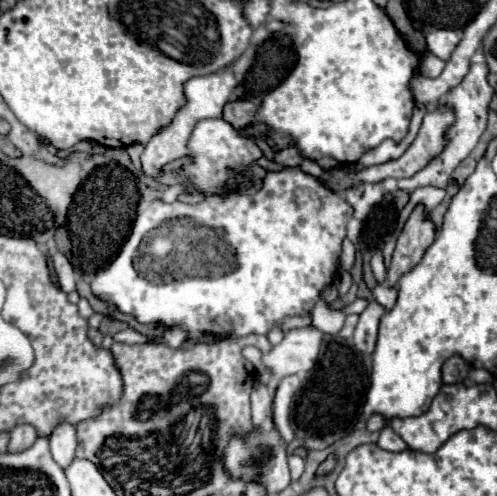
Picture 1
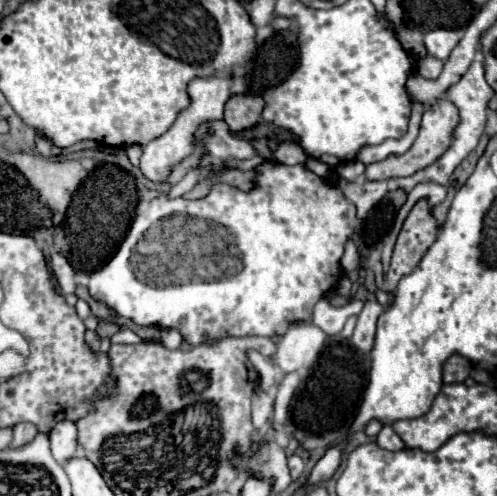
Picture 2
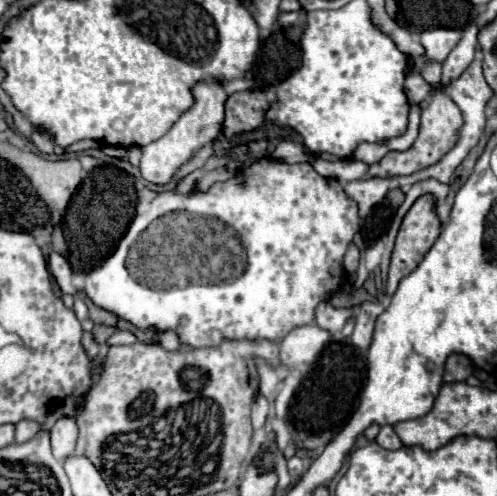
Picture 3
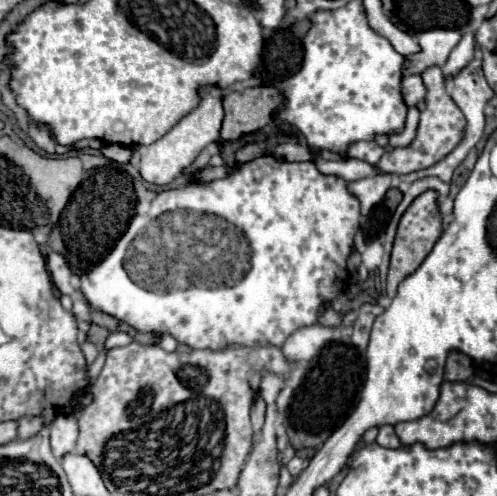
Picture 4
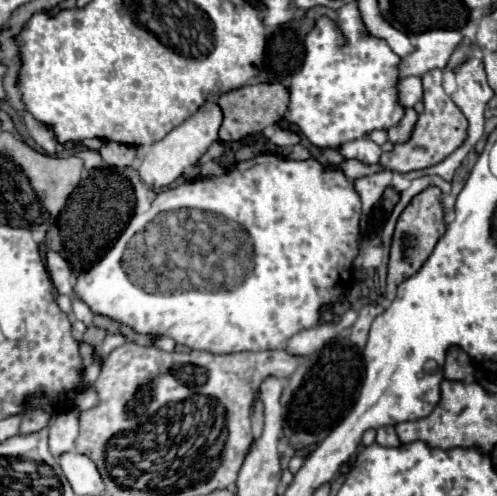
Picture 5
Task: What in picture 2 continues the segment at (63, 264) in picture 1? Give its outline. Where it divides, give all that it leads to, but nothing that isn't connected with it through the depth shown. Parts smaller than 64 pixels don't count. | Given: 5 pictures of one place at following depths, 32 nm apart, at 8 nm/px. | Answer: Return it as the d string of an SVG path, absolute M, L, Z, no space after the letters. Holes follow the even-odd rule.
M52 254L52 270L54 276L62 288L64 294L72 294L76 290L76 282L74 282L74 270L68 264L68 260L62 254Z

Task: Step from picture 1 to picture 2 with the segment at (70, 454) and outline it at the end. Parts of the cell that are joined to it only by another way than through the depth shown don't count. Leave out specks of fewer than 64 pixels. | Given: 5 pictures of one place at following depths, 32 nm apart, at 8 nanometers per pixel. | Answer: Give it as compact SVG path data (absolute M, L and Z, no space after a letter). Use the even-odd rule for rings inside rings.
M70 420L58 422L50 432L50 448L58 464L64 466L72 460L76 452L76 424Z

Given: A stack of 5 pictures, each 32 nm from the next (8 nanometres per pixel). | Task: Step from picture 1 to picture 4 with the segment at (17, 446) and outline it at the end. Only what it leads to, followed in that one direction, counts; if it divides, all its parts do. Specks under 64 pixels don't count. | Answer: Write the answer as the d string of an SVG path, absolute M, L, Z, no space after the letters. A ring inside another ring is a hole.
M32 416L32 418L20 418L18 420L18 440L24 440L28 436L34 436L36 432L40 432L44 428L44 422L42 418L38 416Z

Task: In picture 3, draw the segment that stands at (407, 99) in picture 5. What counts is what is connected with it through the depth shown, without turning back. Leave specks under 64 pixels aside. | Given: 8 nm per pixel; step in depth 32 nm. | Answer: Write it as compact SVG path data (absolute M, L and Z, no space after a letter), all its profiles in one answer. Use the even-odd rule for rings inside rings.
M410 72L408 78L406 78L406 84L404 84L404 90L406 90L406 96L408 96L408 102L410 104L420 104L424 100L428 100L428 96L436 90L434 86L430 86L418 72Z

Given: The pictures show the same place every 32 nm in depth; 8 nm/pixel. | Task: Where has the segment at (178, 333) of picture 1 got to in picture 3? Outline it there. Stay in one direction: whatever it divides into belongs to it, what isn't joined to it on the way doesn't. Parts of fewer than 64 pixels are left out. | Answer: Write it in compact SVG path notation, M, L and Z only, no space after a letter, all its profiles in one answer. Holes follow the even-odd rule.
M172 330L160 332L158 342L160 342L160 346L162 346L162 348L166 348L166 350L178 350L178 348L180 348L180 340L178 340L176 332L172 332Z

